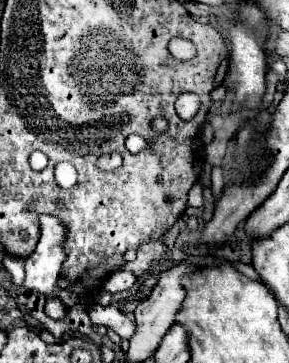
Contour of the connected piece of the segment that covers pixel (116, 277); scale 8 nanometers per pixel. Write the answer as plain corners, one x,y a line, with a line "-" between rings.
121,270
121,272
113,272
107,280
105,280
105,284
103,284
103,288
105,290
109,290
111,294
115,294
115,292
123,292
123,290
127,290
127,288
131,288
133,286
133,272
131,270

